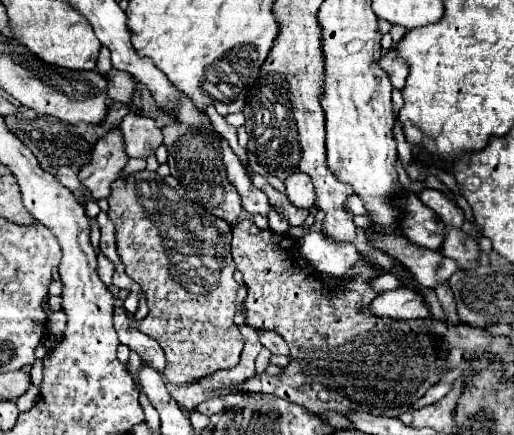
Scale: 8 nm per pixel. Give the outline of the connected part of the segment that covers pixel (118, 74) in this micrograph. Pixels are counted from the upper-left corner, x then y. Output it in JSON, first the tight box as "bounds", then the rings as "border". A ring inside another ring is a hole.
{"bounds":[107,69,137,105],"border":[[[113,69],[107,73],[107,79],[109,79],[109,97],[115,101],[133,105],[133,97],[135,97],[135,89],[137,89],[135,77],[131,77],[125,71]]]}

